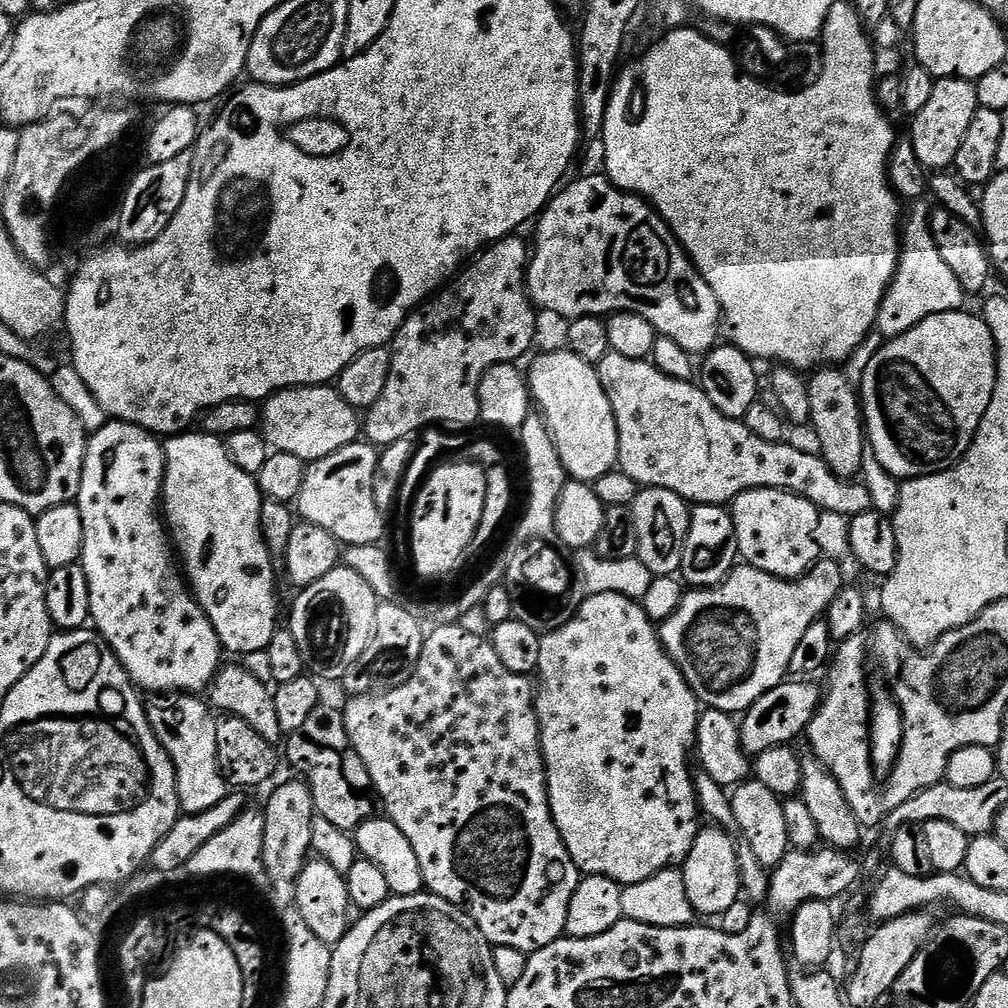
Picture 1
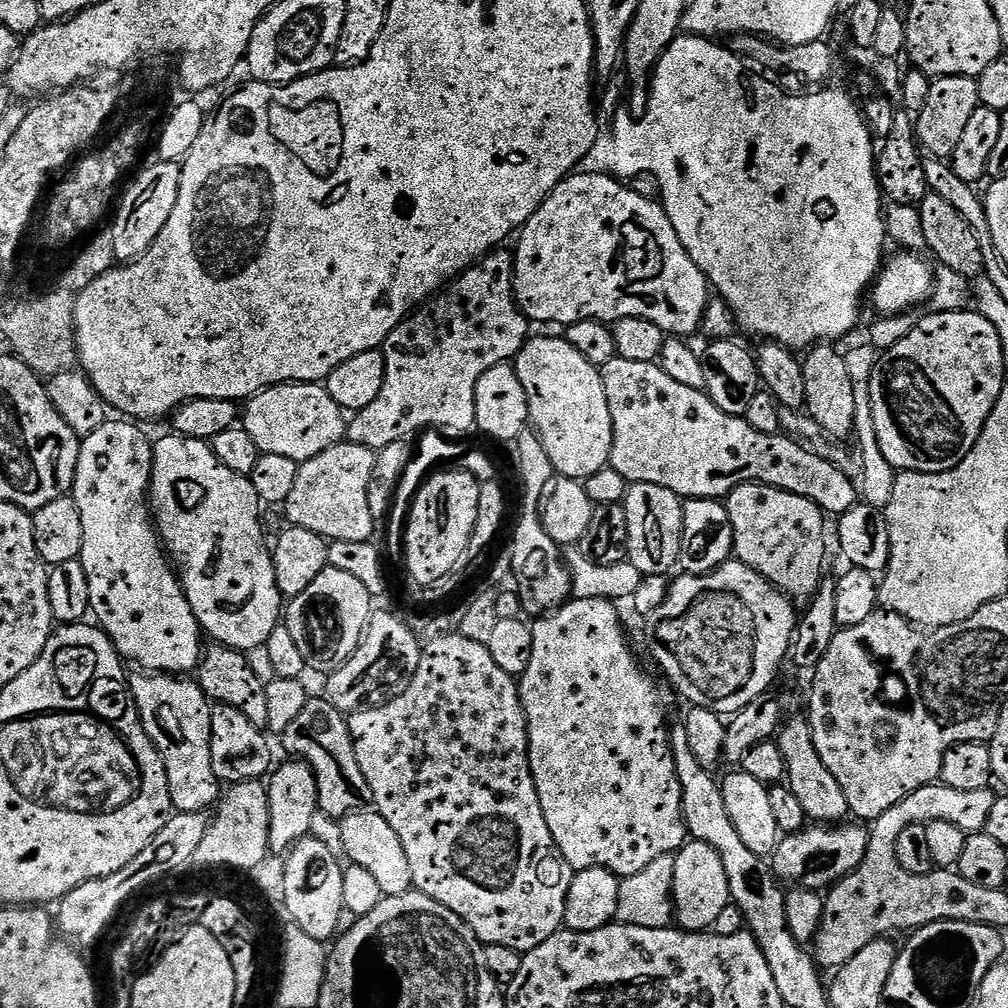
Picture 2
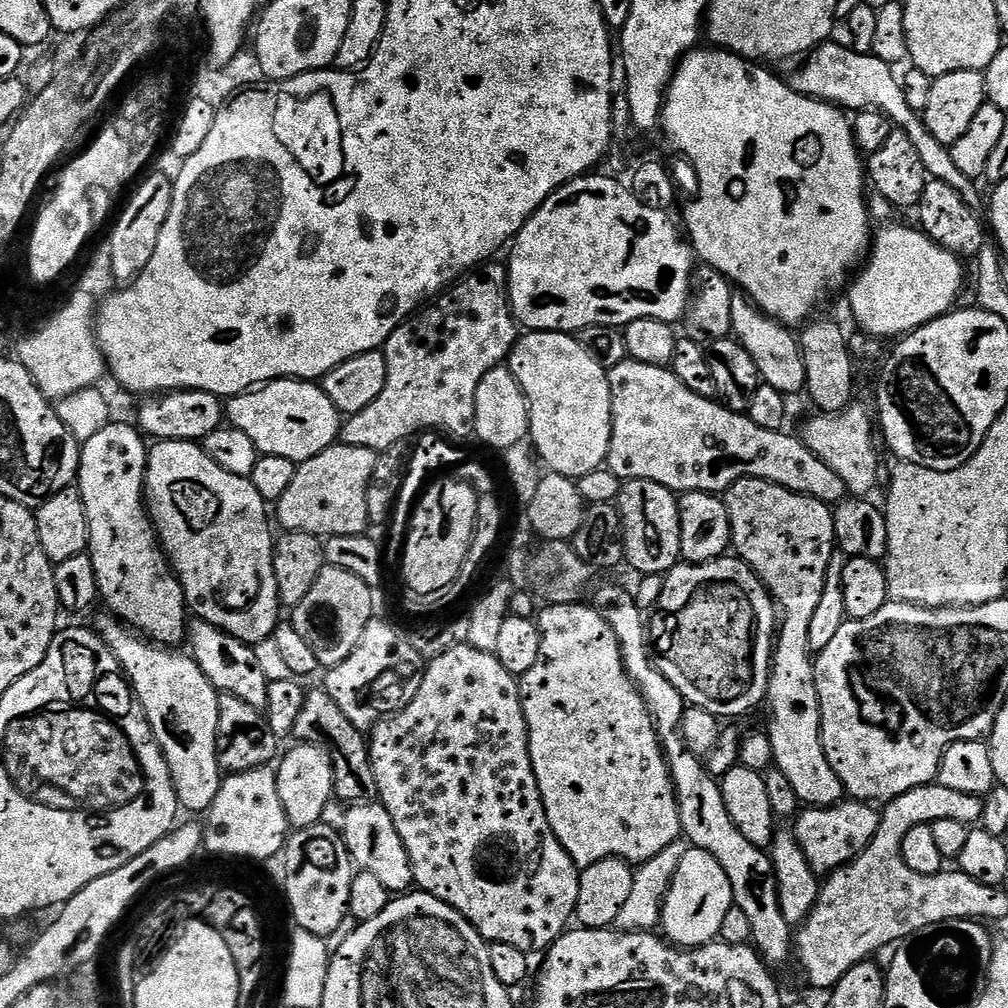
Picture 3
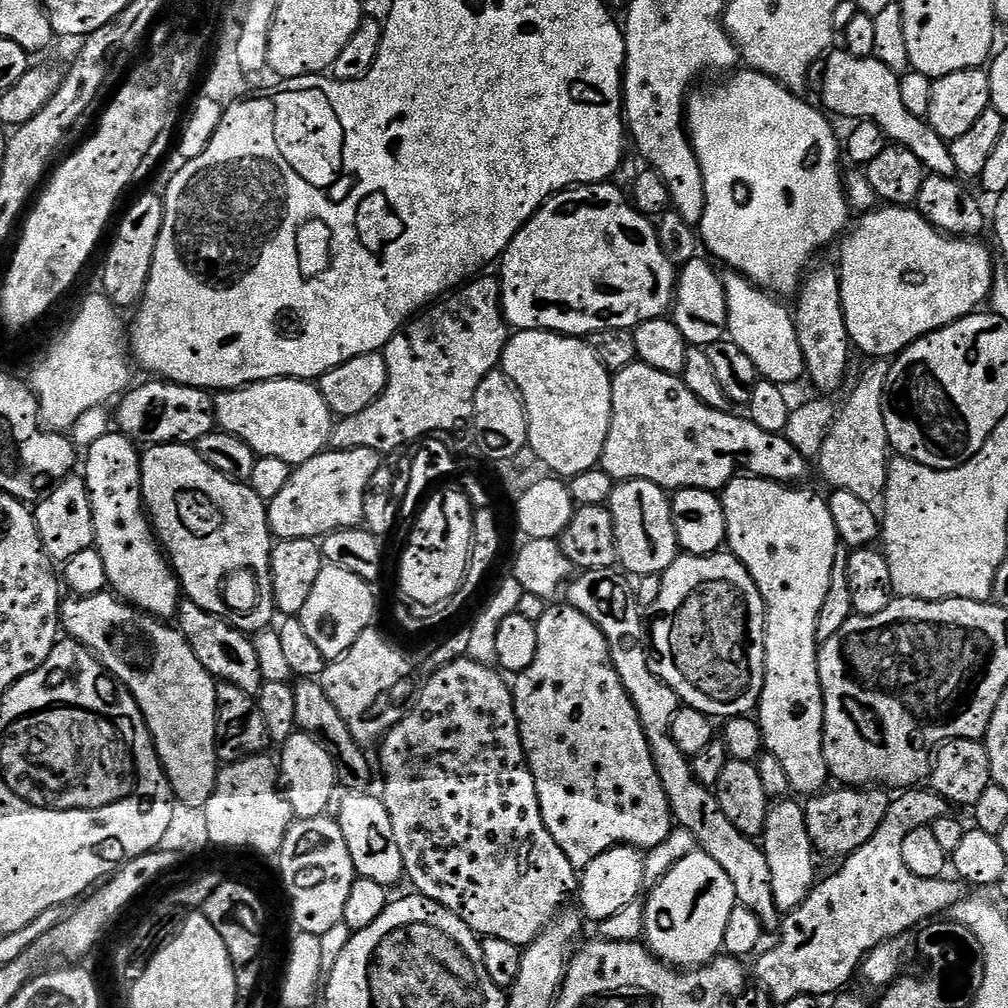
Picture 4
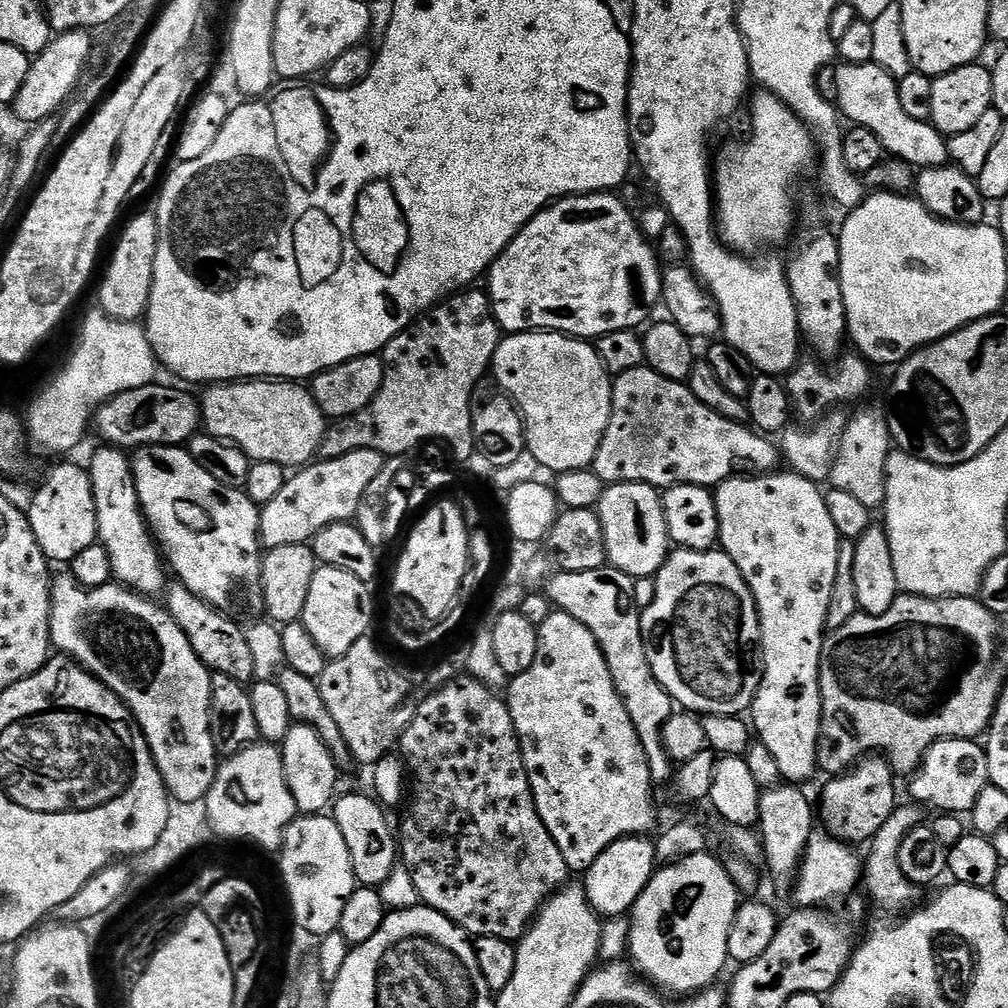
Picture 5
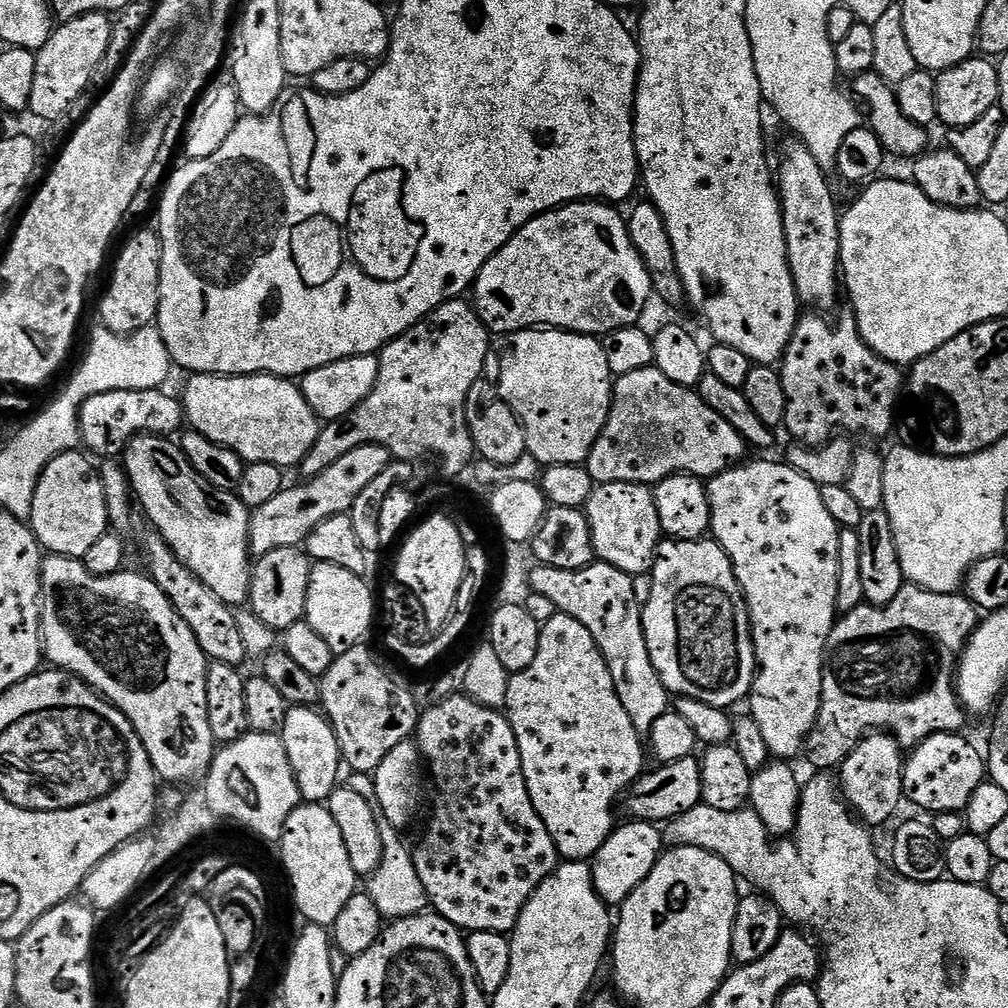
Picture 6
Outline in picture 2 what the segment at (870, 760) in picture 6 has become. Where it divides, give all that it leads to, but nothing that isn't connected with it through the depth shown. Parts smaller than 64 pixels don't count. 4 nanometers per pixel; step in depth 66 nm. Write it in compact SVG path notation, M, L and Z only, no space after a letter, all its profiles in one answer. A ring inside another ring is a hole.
M841 822L835 826L806 826L801 832L785 835L771 857L772 869L781 878L804 876L803 887L809 890L831 889L844 877L849 876L866 858L869 829L856 822L848 823Z

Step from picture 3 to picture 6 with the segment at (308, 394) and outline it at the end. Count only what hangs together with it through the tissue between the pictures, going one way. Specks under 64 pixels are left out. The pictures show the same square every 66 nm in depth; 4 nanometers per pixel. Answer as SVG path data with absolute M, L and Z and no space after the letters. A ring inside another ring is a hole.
M192 374L187 377L182 403L184 415L191 431L201 432L210 442L218 442L244 459L245 464L270 462L285 470L295 469L306 458L310 446L318 438L322 427L319 416L310 410L306 398L300 393L299 383L282 376L215 376Z

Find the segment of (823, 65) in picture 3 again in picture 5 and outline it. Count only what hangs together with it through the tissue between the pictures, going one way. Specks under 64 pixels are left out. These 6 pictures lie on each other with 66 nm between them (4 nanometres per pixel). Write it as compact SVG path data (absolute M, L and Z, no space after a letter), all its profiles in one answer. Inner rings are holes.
M871 64L839 65L836 72L836 96L834 103L843 119L857 128L870 130L878 142L882 142L885 153L913 169L933 168L949 163L948 142L931 122L910 118L898 99L898 80L883 69Z

